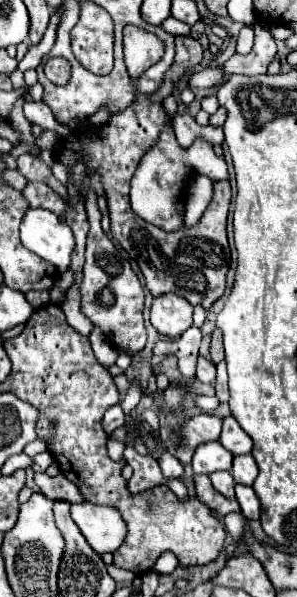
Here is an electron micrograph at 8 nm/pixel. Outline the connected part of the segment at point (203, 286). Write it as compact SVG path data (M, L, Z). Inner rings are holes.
M178 37L176 39L176 57L172 67L166 71L164 81L160 89L154 95L138 95L126 111L118 111L118 115L112 115L108 123L100 127L90 127L90 139L70 135L68 139L62 139L56 147L56 159L64 163L68 175L72 175L72 169L78 161L86 165L86 175L98 175L106 193L108 201L108 213L110 213L110 233L122 249L138 263L146 287L154 297L164 293L176 293L184 297L190 305L204 305L208 311L214 301L218 301L224 295L226 289L226 273L230 267L230 249L226 239L226 217L230 207L230 183L218 181L214 183L214 195L210 201L210 207L202 213L202 219L194 227L182 225L178 231L162 231L160 227L154 227L146 223L142 217L134 215L130 207L130 179L142 159L146 155L146 149L152 149L162 129L172 121L168 113L162 107L164 97L172 95L176 83L180 77L202 63L204 49L202 45L192 37Z

